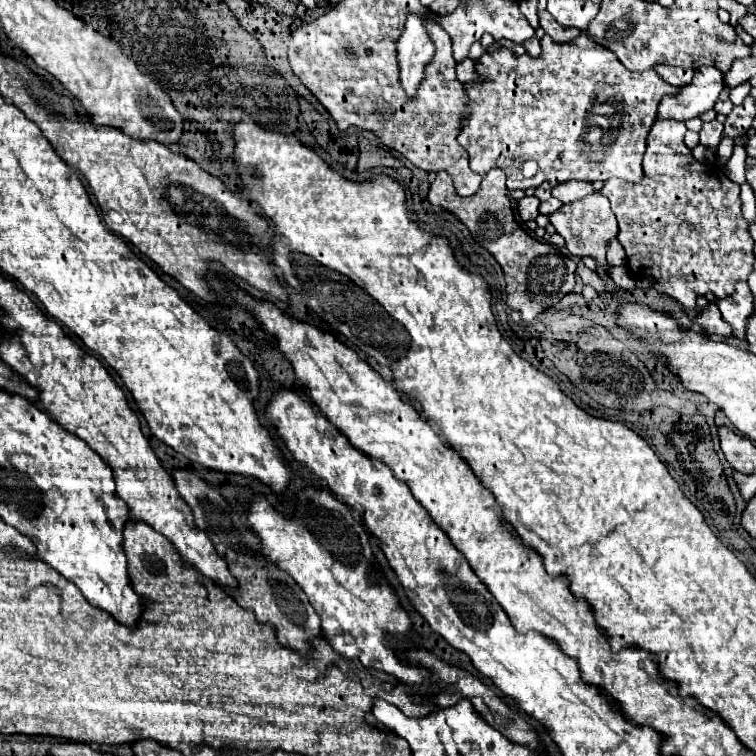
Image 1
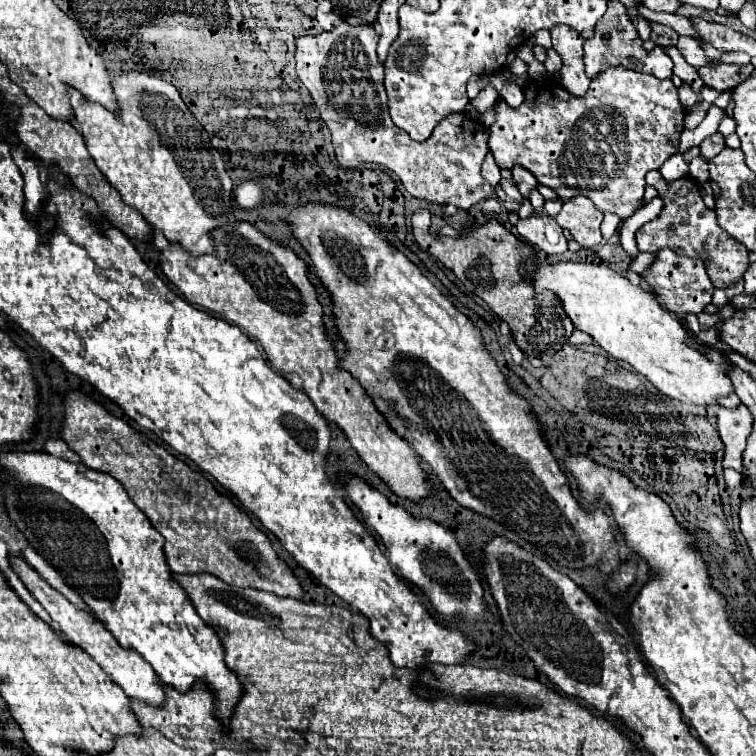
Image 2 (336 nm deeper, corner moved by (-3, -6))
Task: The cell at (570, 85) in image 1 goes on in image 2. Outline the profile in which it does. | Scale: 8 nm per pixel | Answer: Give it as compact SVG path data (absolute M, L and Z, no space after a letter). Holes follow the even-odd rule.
M610 67L606 71L602 71L602 75L596 75L596 79L592 79L590 83L590 89L586 91L584 97L576 99L576 95L564 91L564 87L560 87L560 81L556 77L546 77L546 79L540 79L540 81L534 81L530 79L528 85L524 87L524 103L520 107L510 107L506 101L498 101L494 105L494 113L496 113L496 121L494 125L490 125L490 141L488 141L488 147L496 159L496 165L500 169L514 169L516 165L528 169L536 179L538 183L554 189L560 199L572 199L576 195L584 195L588 199L592 199L592 203L596 203L596 209L602 211L602 213L614 213L618 217L630 217L640 205L642 205L642 197L644 197L644 187L646 187L646 173L652 171L652 169L660 169L662 163L672 157L674 153L680 151L680 135L684 131L684 109L678 101L678 89L674 87L672 81L660 81L656 79L654 75L648 75L648 73L636 73L632 69L624 69L624 67Z

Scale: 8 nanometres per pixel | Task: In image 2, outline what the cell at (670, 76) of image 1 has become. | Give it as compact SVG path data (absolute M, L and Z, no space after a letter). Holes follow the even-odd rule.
M708 61L704 67L698 69L700 79L716 89L716 91L728 91L732 87L736 87L736 83L742 83L744 79L750 77L752 73L752 65L748 67L740 67L740 65L728 65L728 63L718 63L718 61Z

